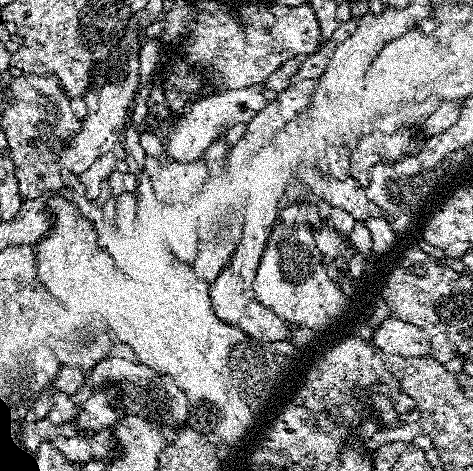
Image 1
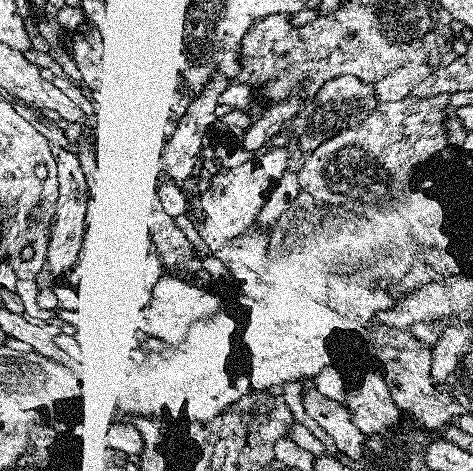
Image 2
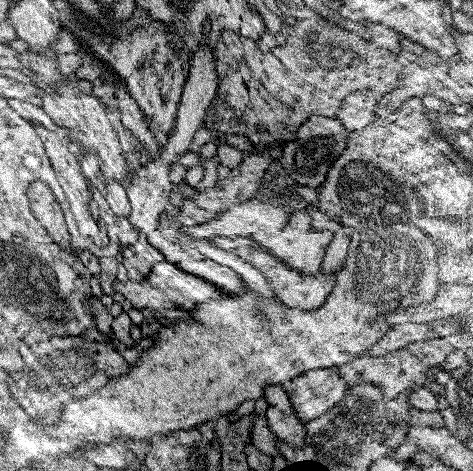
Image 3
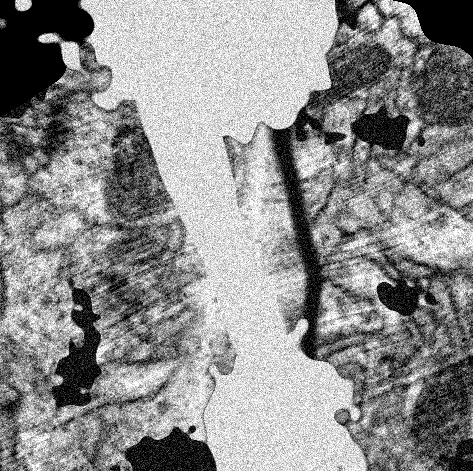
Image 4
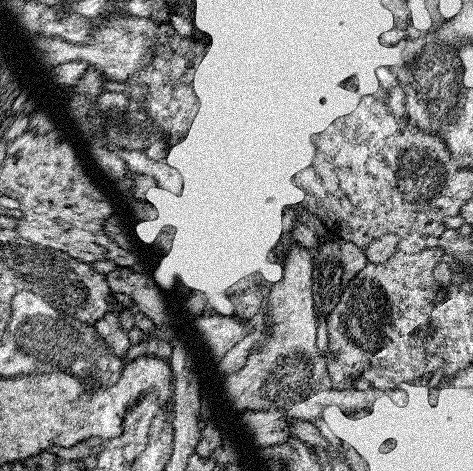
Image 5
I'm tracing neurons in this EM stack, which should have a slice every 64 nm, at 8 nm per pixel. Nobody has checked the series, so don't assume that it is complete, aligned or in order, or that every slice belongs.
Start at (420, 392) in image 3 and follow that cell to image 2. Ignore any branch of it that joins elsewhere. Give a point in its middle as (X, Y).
(467, 423)

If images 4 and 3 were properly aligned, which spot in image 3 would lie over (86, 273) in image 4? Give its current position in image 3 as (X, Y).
(302, 131)

